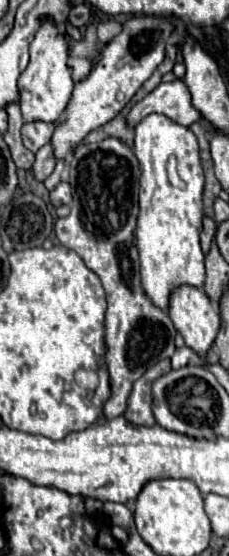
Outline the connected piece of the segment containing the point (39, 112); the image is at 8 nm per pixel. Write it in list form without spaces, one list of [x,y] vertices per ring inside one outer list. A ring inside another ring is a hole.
[[[43,21],[29,47],[29,53],[31,53],[29,65],[19,77],[19,103],[23,121],[55,123],[63,113],[63,109],[67,107],[67,101],[71,99],[73,93],[73,79],[67,69],[67,53],[69,53],[67,39],[61,35],[61,31],[55,27],[53,21]]]

